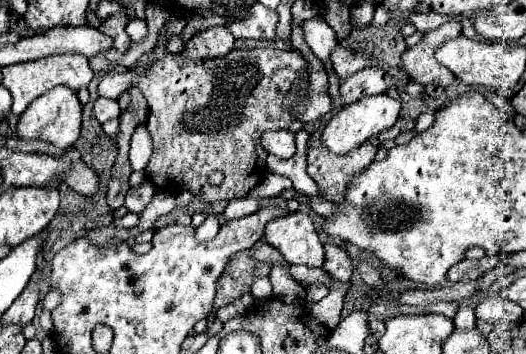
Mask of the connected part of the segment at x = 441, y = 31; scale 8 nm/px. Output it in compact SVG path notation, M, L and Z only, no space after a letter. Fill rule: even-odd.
M448 21L444 25L440 25L434 31L424 33L422 41L410 49L406 49L406 53L402 55L402 67L408 73L408 77L420 85L432 85L438 83L442 87L448 87L454 81L454 73L450 73L444 65L440 65L434 59L434 51L460 35L460 23L458 21Z

